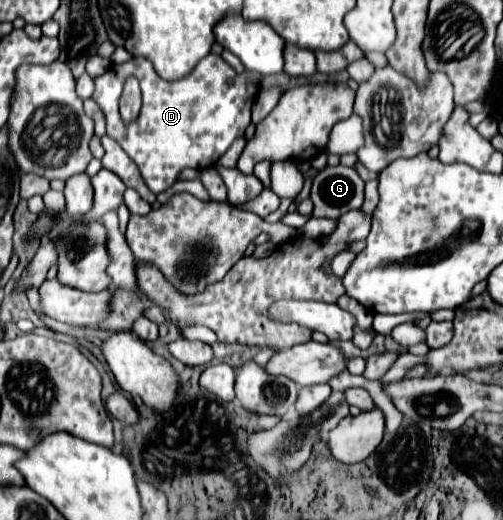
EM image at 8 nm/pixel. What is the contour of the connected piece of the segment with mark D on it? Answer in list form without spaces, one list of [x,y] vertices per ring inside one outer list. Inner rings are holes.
[[[217,54],[205,56],[189,76],[175,80],[175,82],[167,82],[167,80],[159,78],[159,74],[153,70],[153,64],[147,58],[131,58],[129,62],[123,62],[117,66],[113,64],[105,74],[95,78],[93,100],[99,104],[99,108],[103,110],[105,118],[107,118],[107,136],[111,136],[127,152],[127,156],[139,166],[141,176],[145,180],[145,184],[149,186],[149,190],[153,194],[159,194],[173,186],[173,182],[177,180],[181,170],[185,170],[185,168],[205,170],[209,166],[215,166],[217,160],[229,150],[229,146],[239,136],[245,134],[245,128],[251,124],[251,106],[257,96],[257,86],[253,82],[259,82],[259,80],[261,78],[251,72],[245,72],[241,76],[235,74],[235,70]],[[131,76],[135,76],[141,84],[143,108],[141,108],[139,118],[127,124],[121,120],[117,104],[119,104],[119,96],[123,92],[123,84]]]

